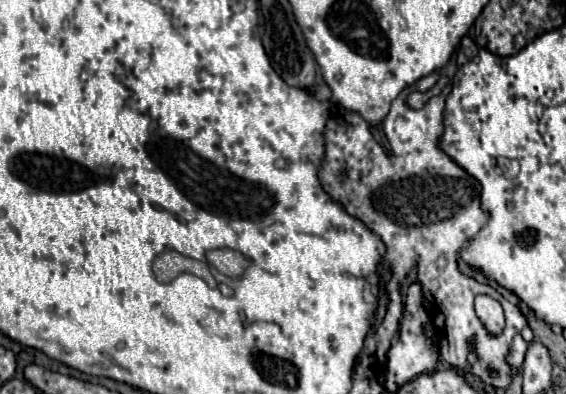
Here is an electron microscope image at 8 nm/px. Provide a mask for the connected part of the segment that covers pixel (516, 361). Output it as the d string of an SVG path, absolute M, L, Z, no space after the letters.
M516 334L512 348L510 348L510 354L508 354L508 364L512 368L512 374L516 374L516 370L522 366L526 350L528 350L528 342L524 342L524 338L520 334Z

